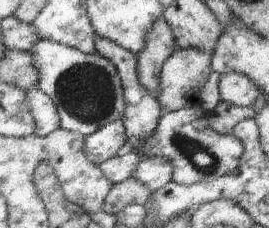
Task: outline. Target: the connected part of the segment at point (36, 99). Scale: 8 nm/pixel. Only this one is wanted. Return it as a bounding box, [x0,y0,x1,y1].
[25,88,60,136]

